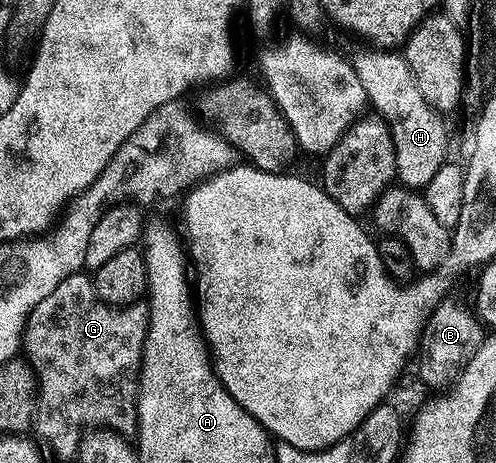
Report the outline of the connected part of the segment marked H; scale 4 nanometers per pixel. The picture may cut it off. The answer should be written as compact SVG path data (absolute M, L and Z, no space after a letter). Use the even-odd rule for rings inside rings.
M394 51L370 52L374 53L362 53L353 58L352 64L366 92L367 102L372 109L374 105L373 112L390 126L397 180L411 191L425 190L432 175L448 161L446 148L450 145L450 137L442 122L445 121L443 114L424 103L424 95L420 95L420 87L416 87L416 79L412 79L405 56Z

